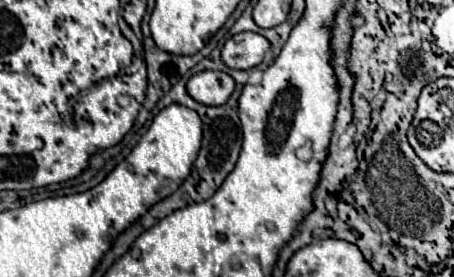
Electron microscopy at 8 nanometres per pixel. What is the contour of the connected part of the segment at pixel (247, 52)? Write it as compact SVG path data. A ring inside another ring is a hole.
M243 31L227 39L221 57L231 69L251 69L259 65L267 53L271 43L253 31Z

